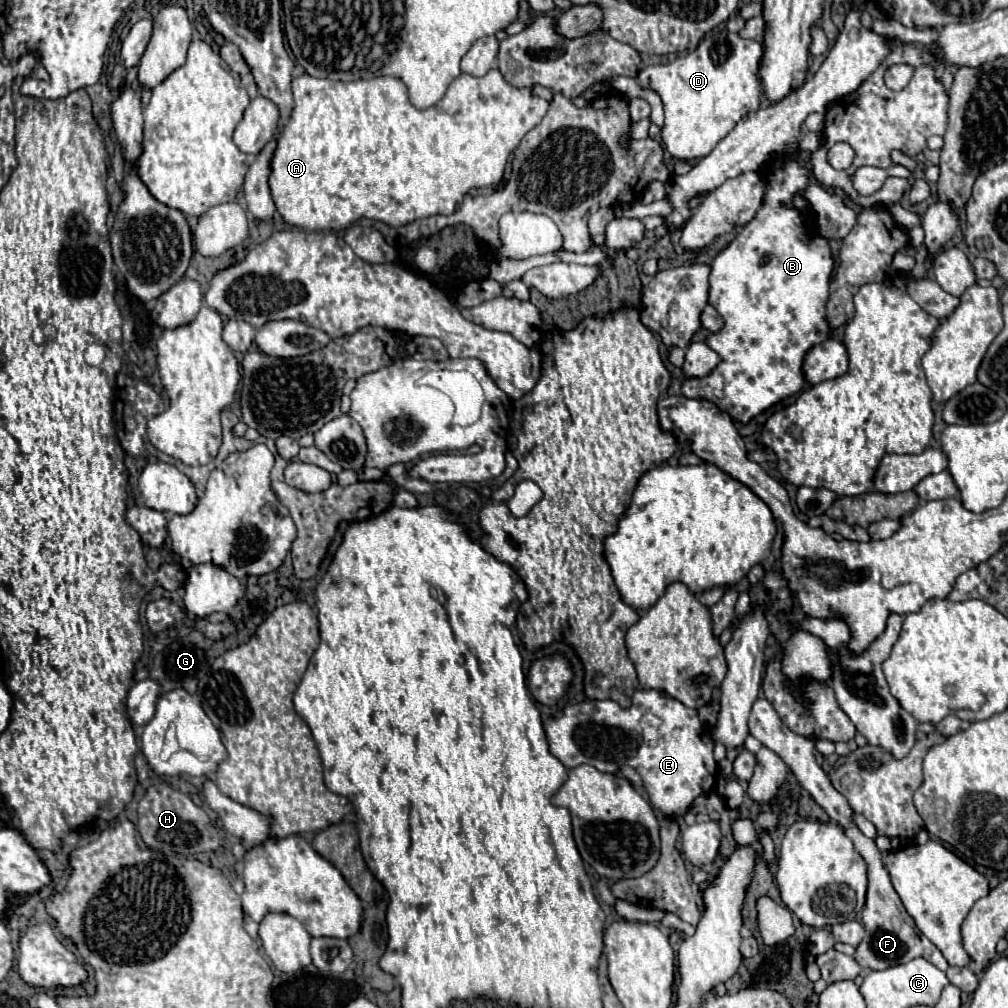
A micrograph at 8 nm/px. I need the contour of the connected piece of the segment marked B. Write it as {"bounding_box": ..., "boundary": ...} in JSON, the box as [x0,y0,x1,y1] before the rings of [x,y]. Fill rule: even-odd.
{"bounding_box":[681,159,833,421],"boundary":[[[779,159],[767,171],[767,191],[763,207],[757,211],[753,221],[749,221],[743,231],[725,247],[715,261],[711,263],[709,275],[709,303],[723,317],[725,327],[707,337],[707,345],[717,351],[723,359],[707,377],[685,379],[681,391],[689,399],[709,399],[721,411],[729,413],[737,421],[749,421],[767,407],[775,405],[783,397],[795,395],[805,385],[803,379],[803,357],[815,345],[825,341],[831,335],[829,323],[825,321],[825,297],[829,295],[829,281],[833,271],[833,257],[829,243],[811,235],[811,225],[801,223],[801,211],[789,209],[785,203],[797,195],[799,189],[809,185],[807,169],[789,159]],[[769,255],[769,261],[763,263],[761,257]]]}

